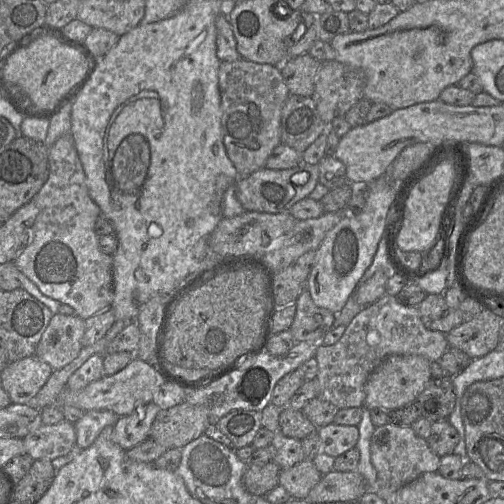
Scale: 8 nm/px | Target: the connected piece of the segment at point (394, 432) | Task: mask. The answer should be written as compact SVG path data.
M388 423L376 427L371 438L371 461L378 478L386 487L398 491L403 486L415 481L428 472L438 472L440 459L427 440L419 437L412 427Z

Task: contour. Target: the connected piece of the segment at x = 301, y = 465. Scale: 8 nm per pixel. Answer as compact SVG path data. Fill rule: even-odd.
M304 459L290 468L283 469L279 477L281 485L292 499L305 499L322 478L312 460Z

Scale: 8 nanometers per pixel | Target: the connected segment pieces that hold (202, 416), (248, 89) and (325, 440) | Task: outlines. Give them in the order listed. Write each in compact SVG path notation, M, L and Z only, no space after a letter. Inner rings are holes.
M183 401L176 406L159 411L151 426L149 438L166 449L181 449L189 442L203 435L206 428L215 420L218 419L212 419L205 407Z
M244 59L220 63L218 77L223 142L239 178L265 168L272 151L281 144L282 109L290 92L284 82L280 66Z
M328 424L318 428L317 434L322 442L322 453L336 458L357 446L358 426Z

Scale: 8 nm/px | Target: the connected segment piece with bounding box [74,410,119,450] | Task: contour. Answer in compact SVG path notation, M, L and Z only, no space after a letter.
M85 411L83 416L74 423L76 431L76 450L87 448L93 444L99 434L112 426L119 417L111 411Z

